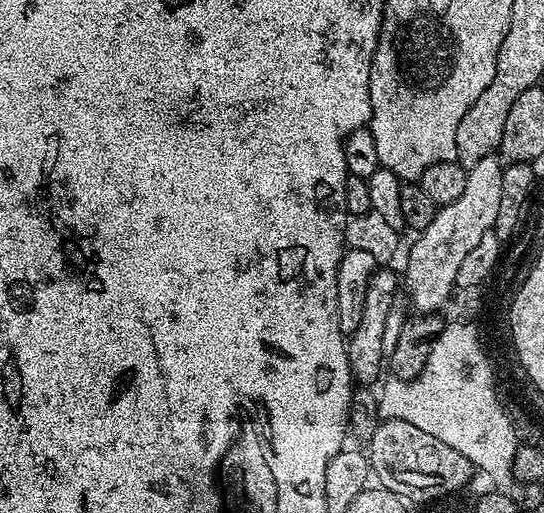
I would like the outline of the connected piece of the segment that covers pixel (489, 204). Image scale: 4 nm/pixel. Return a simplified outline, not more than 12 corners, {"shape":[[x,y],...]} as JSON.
{"shape":[[503,165],[470,166],[407,253],[412,310],[442,310],[465,255],[492,232]]}

